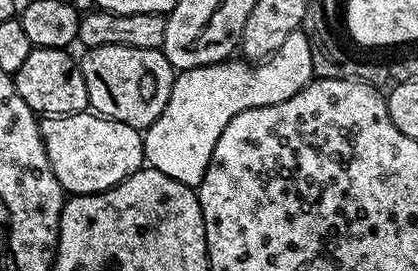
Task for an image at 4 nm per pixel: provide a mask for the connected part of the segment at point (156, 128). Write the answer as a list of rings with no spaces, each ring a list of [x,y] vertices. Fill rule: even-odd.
[[[301,29],[293,31],[286,38],[285,44],[281,44],[277,53],[258,64],[252,64],[247,60],[235,61],[218,62],[176,73],[175,83],[169,92],[169,104],[165,104],[161,116],[157,116],[157,120],[153,120],[153,124],[148,126],[143,134],[143,156],[150,169],[165,172],[165,176],[173,176],[173,180],[181,184],[198,188],[209,168],[213,148],[221,132],[225,132],[229,120],[233,120],[233,116],[249,108],[261,108],[269,104],[277,104],[281,100],[289,100],[289,96],[301,92],[301,88],[308,86],[313,77],[313,52],[310,51],[309,40]]]

